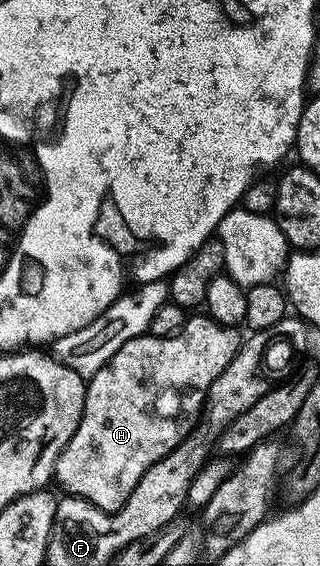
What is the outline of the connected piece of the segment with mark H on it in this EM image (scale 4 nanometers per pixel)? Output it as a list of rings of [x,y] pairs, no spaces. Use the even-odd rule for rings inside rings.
[[[200,314],[189,315],[183,328],[173,336],[145,334],[126,342],[126,346],[87,381],[80,425],[56,463],[55,483],[60,483],[67,495],[90,502],[103,512],[116,512],[130,498],[142,474],[189,439],[191,432],[188,431],[205,407],[211,384],[230,365],[242,343],[242,336],[236,333],[239,331],[235,327],[219,324],[207,314],[196,315]]]

